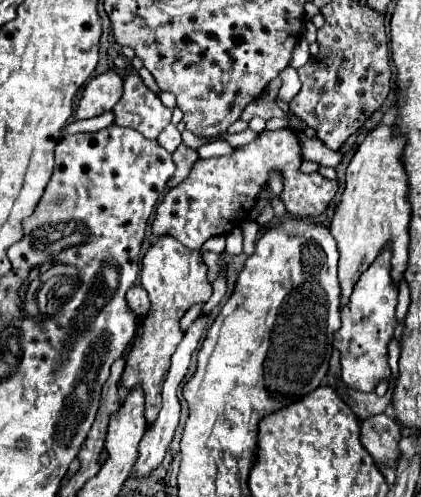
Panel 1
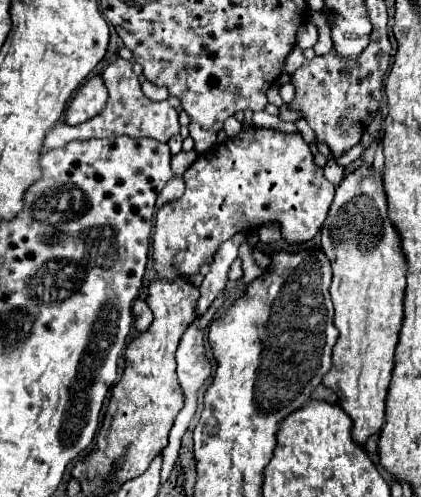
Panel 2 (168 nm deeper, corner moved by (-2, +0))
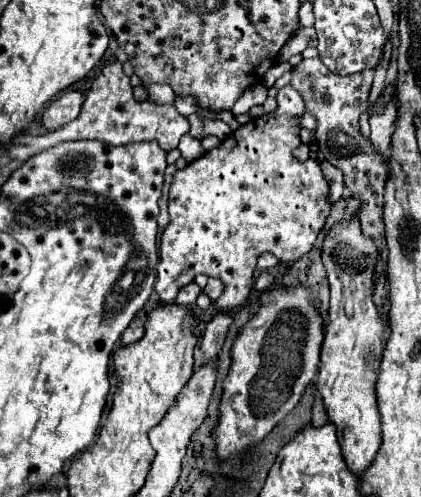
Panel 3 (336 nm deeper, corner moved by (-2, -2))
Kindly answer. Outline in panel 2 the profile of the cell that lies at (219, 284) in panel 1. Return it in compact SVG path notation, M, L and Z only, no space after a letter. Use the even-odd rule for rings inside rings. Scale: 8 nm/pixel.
M217 299L217 301L213 303L213 307L211 307L205 315L201 315L201 317L197 317L197 321L193 321L193 325L185 331L185 335L183 335L183 339L181 339L181 347L177 349L177 375L179 375L181 387L183 387L183 391L185 391L185 407L183 407L183 409L179 411L179 415L175 417L175 425L173 425L173 429L171 429L171 433L169 433L169 445L167 445L165 451L163 451L163 469L161 469L163 481L167 479L167 475L171 473L173 465L175 465L175 461L177 461L181 437L183 437L183 433L187 431L187 427L189 427L189 423L191 423L191 419L193 419L193 415L195 415L195 409L197 409L197 393L199 393L201 385L205 383L205 379L207 379L209 373L211 373L211 359L209 359L209 353L207 353L205 337L207 337L207 329L209 329L209 325L211 325L211 321L213 321L213 317L215 317L215 311L219 309L219 303L221 303L221 299Z

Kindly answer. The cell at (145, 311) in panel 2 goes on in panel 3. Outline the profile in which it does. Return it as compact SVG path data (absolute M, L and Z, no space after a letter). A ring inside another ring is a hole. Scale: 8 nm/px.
M135 317L135 319L131 321L131 325L127 327L127 331L123 333L121 341L123 341L123 345L129 345L129 343L135 343L135 341L139 341L139 339L143 337L143 333L145 333L145 323L143 323L143 319Z

